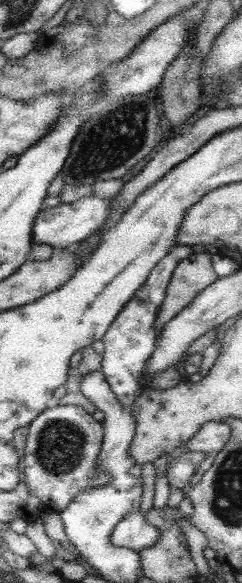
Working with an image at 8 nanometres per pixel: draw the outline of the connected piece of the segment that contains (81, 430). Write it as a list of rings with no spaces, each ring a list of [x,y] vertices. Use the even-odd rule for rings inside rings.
[[[56,403],[36,416],[27,425],[27,430],[20,474],[28,495],[34,497],[43,510],[60,513],[78,493],[111,482],[110,474],[103,469],[98,471],[95,463],[101,448],[103,426],[80,406]]]

